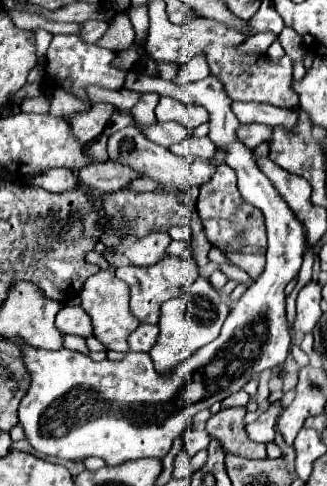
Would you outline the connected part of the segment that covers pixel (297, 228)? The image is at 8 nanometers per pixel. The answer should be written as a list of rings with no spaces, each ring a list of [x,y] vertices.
[[[130,71],[126,75],[126,89],[138,93],[158,93],[176,97],[190,105],[202,105],[210,113],[208,137],[224,147],[226,163],[238,177],[238,191],[242,197],[264,213],[268,229],[268,253],[264,273],[246,289],[224,321],[224,327],[212,343],[180,363],[172,375],[158,375],[148,353],[126,353],[124,361],[92,361],[78,351],[44,351],[22,345],[24,365],[32,377],[30,389],[24,395],[18,417],[30,445],[44,455],[58,459],[86,459],[100,457],[108,467],[118,467],[126,461],[144,457],[162,459],[172,441],[186,433],[190,417],[212,403],[222,401],[258,377],[260,371],[274,369],[286,361],[290,349],[290,331],[286,323],[286,295],[284,287],[298,275],[306,247],[306,231],[294,217],[286,201],[278,195],[270,179],[258,169],[252,151],[238,143],[238,119],[230,111],[230,97],[216,77],[206,77],[196,83],[178,87],[160,77],[152,79]]]

